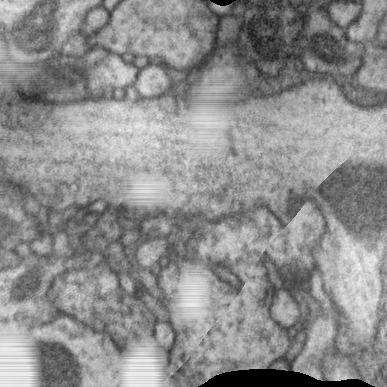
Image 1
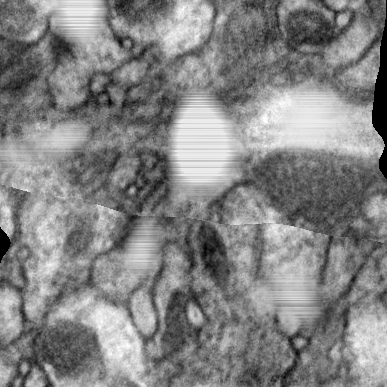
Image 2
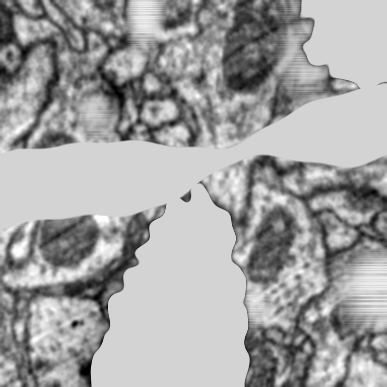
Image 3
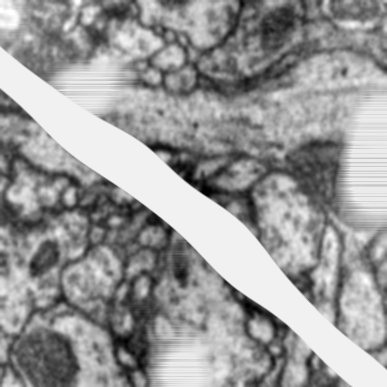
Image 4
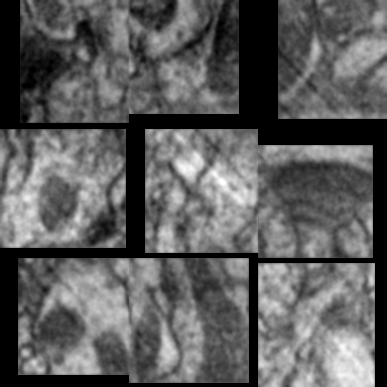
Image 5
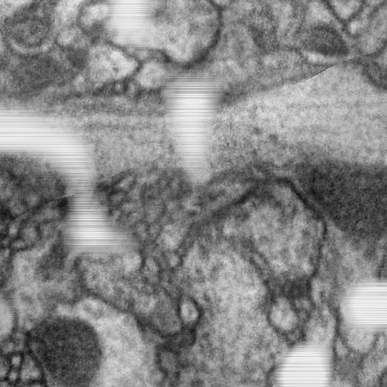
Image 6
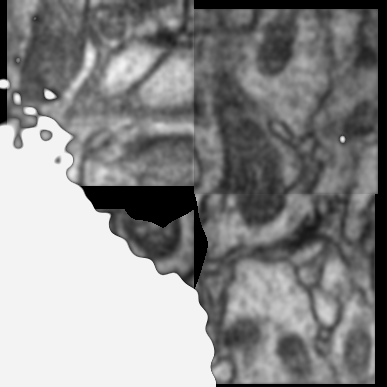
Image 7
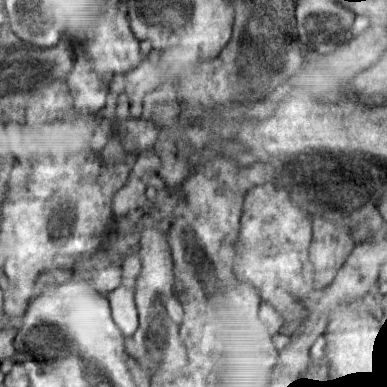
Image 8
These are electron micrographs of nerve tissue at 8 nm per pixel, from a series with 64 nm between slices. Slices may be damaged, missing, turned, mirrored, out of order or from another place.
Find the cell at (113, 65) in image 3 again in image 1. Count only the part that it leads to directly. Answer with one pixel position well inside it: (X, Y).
(153, 82)

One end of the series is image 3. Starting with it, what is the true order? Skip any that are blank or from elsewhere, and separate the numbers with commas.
3, 7, 5, 8, 2, 4, 6, 1

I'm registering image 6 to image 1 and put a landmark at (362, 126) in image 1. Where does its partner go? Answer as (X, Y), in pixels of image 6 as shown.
(386, 105)

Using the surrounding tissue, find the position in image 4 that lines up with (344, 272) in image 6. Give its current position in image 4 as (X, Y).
(342, 268)

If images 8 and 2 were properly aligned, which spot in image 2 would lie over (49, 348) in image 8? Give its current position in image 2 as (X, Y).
(68, 350)

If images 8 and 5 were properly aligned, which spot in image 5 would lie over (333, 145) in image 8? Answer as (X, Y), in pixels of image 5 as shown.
(318, 161)

